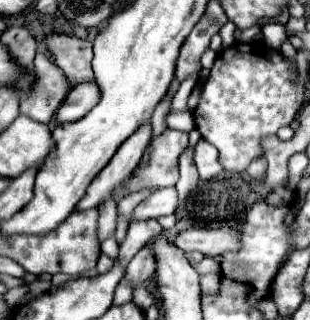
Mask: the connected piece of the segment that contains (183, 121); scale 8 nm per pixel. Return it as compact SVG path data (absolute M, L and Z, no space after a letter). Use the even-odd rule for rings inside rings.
M184 111L184 113L168 113L166 123L168 123L168 127L184 131L184 133L190 133L194 129L194 119L192 119L192 113L188 113L188 111Z

